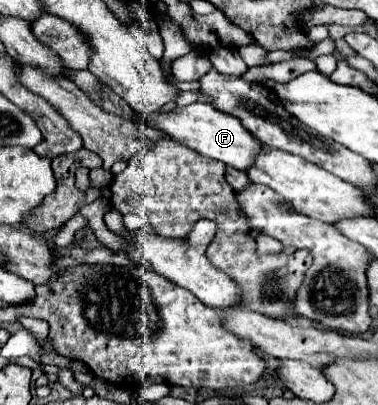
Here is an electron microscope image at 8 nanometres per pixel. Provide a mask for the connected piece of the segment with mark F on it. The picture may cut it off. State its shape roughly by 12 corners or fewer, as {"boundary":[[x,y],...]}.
{"boundary":[[196,101],[152,115],[170,139],[244,173],[262,143]]}

